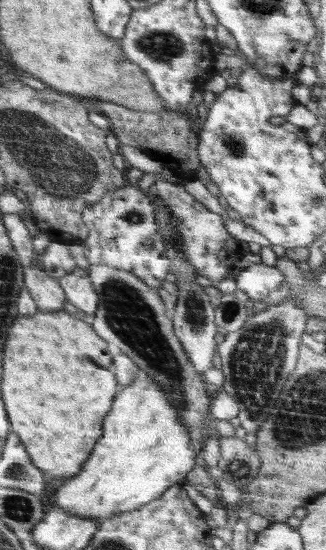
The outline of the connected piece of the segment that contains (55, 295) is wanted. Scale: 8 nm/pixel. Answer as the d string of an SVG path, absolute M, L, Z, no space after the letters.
M29 265L25 274L26 286L42 311L52 312L66 309L69 296L60 280L50 276L44 269Z

